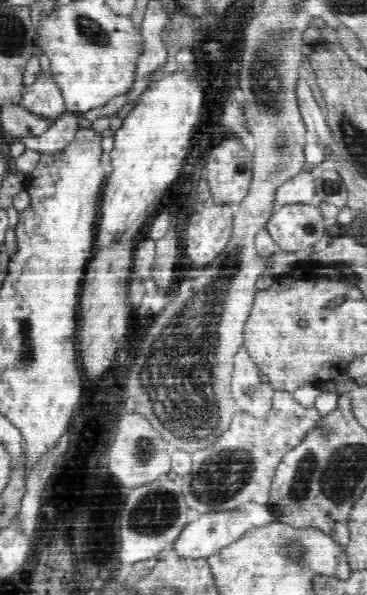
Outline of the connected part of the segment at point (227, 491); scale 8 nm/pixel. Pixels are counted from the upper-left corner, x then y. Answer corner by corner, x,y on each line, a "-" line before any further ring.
275,391
271,408
264,417
237,410
228,430
207,448
190,454
191,472
179,479
181,490
189,508
204,514
214,511
231,511
241,503
258,503
269,506
271,486
277,466
290,449
294,449
319,420
314,407
302,407
293,393

